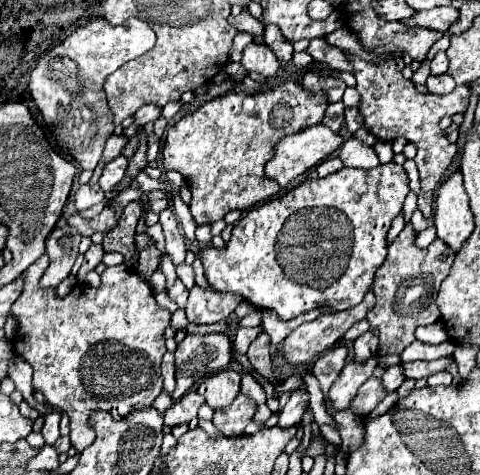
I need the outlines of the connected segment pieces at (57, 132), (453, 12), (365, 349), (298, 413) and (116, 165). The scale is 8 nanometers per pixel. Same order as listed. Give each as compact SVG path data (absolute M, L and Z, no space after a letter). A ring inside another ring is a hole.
M100 18L78 28L62 44L48 50L32 70L28 92L58 148L72 156L82 170L96 168L104 142L114 132L112 112L102 88L106 76L118 70L124 62L146 54L154 42L154 30L138 18L130 18L120 26L112 26Z
M440 6L424 12L416 12L412 18L402 20L406 26L412 28L428 28L428 30L438 30L446 32L448 26L458 18L458 10L452 6Z
M368 330L366 334L362 334L360 338L354 340L354 360L356 362L366 362L370 356L376 354L376 348L378 348L378 338L376 338L376 332Z
M306 388L292 392L288 404L284 406L284 410L282 410L280 418L278 418L278 426L280 428L296 426L302 420L302 416L304 416L304 410L308 406L308 400L310 400L310 396L308 396L308 390Z
M118 156L112 162L108 162L104 172L102 172L102 176L100 176L100 188L104 192L114 190L114 186L124 178L126 166L128 166L128 158L124 158L124 156Z

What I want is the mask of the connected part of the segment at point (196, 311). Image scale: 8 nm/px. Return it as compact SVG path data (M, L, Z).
M194 286L190 290L184 310L188 320L194 324L214 324L226 320L238 304L240 298L236 294L220 294L212 292L210 288Z

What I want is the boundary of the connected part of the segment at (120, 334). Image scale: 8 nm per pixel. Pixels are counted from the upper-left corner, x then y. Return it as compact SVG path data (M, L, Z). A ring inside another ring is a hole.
M44 254L24 272L24 292L12 304L12 314L18 320L12 346L14 352L34 368L34 390L42 392L52 408L60 408L70 416L70 440L72 446L82 452L96 438L94 430L88 426L92 412L106 410L112 414L112 418L120 420L132 410L150 406L162 392L160 364L166 352L164 330L170 326L172 314L156 304L150 284L134 270L128 270L126 264L106 268L98 288L92 288L86 282L76 282L68 296L60 298L56 288L44 290L40 286L40 278L44 276L48 262L50 258Z

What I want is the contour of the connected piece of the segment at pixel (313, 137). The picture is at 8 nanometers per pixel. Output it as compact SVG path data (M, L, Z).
M316 124L316 126L310 126L310 128L304 128L296 134L290 134L286 138L282 138L276 148L274 148L274 154L272 158L268 160L264 172L268 178L276 180L282 188L288 186L288 182L292 182L294 178L302 176L304 172L308 172L310 168L314 168L316 164L320 164L324 158L328 158L330 154L334 154L340 146L342 146L342 136L332 132L328 126L324 124Z

